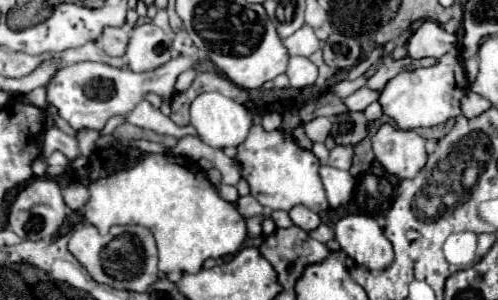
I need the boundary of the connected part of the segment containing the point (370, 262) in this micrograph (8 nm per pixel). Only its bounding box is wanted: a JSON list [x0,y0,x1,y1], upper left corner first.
[335,214,393,270]

